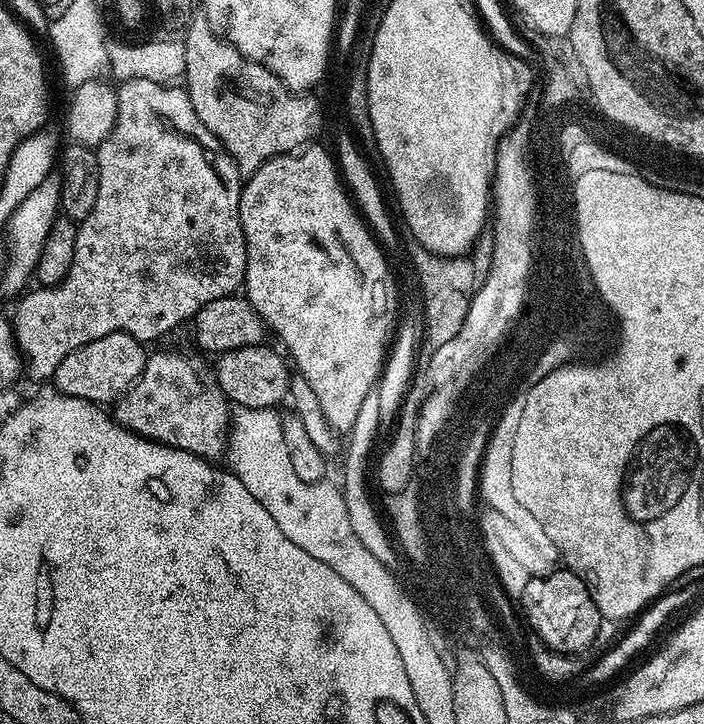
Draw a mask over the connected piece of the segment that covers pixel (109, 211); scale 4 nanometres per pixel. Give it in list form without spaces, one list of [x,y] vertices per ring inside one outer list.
[[[146,78],[125,80],[119,85],[116,101],[118,114],[112,132],[95,149],[98,158],[98,202],[94,202],[94,210],[85,220],[79,221],[76,229],[76,249],[74,263],[70,265],[70,274],[55,288],[33,287],[25,291],[15,301],[16,309],[10,315],[10,323],[14,333],[14,344],[26,357],[26,372],[36,380],[51,381],[52,375],[58,370],[58,362],[66,358],[74,350],[94,342],[94,338],[106,338],[106,334],[125,332],[141,342],[160,340],[167,332],[175,330],[179,324],[191,321],[210,302],[223,296],[233,295],[243,285],[246,274],[246,238],[240,221],[240,189],[242,174],[230,158],[230,154],[222,146],[222,142],[206,126],[202,126],[202,118],[194,114],[194,106],[190,102],[187,91],[183,87],[172,84],[146,82]]]

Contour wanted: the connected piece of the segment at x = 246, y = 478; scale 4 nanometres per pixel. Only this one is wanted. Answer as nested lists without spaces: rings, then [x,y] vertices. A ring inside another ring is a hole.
[[[241,408],[231,417],[227,467],[242,482],[242,486],[250,490],[250,494],[266,506],[270,518],[278,522],[278,530],[282,530],[294,546],[306,550],[306,554],[318,558],[318,562],[326,562],[334,574],[350,582],[350,586],[354,586],[354,590],[370,602],[374,614],[378,614],[379,620],[386,625],[386,634],[396,638],[396,624],[400,620],[416,620],[414,608],[404,600],[404,596],[400,596],[391,577],[384,572],[382,562],[378,562],[378,558],[374,558],[374,554],[370,554],[370,550],[354,538],[343,491],[324,492],[323,483],[307,484],[294,474],[290,450],[286,450],[286,438],[282,434],[284,422],[281,413],[278,413],[276,408]]]

